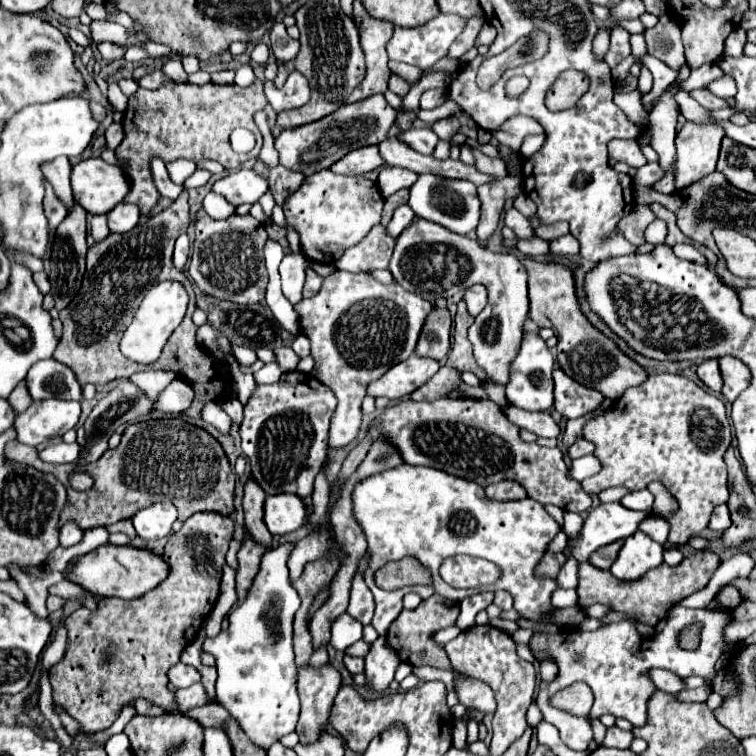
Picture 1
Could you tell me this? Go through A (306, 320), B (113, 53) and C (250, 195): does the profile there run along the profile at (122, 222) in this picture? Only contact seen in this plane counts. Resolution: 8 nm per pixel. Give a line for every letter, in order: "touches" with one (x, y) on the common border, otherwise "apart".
A: apart
B: apart
C: apart

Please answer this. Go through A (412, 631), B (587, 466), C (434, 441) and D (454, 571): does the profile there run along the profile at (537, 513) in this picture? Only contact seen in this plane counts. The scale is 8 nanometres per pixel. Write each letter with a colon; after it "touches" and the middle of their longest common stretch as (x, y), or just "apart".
A: touches (443, 596)
B: apart
C: touches (446, 471)
D: touches (473, 556)

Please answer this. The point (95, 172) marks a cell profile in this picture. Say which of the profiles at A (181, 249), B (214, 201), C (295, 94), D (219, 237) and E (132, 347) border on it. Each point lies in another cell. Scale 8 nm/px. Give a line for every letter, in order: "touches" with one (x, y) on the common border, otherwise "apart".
A: apart
B: apart
C: apart
D: apart
E: apart

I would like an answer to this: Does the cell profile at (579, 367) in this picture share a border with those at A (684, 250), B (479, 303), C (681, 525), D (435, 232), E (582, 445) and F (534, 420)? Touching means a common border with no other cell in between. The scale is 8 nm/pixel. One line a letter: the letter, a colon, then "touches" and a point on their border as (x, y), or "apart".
A: apart
B: apart
C: touches (630, 387)
D: touches (527, 286)
E: apart
F: apart

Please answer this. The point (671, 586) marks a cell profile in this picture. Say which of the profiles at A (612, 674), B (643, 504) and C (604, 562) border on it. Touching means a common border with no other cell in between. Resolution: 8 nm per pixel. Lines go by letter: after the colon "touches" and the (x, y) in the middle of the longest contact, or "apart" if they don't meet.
A: touches (670, 608)
B: apart
C: touches (597, 567)

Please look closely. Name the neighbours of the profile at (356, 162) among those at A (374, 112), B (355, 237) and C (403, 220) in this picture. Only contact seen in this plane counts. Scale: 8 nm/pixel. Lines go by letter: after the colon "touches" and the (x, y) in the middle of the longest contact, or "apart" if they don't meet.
A: touches (352, 150)
B: touches (345, 174)
C: apart

